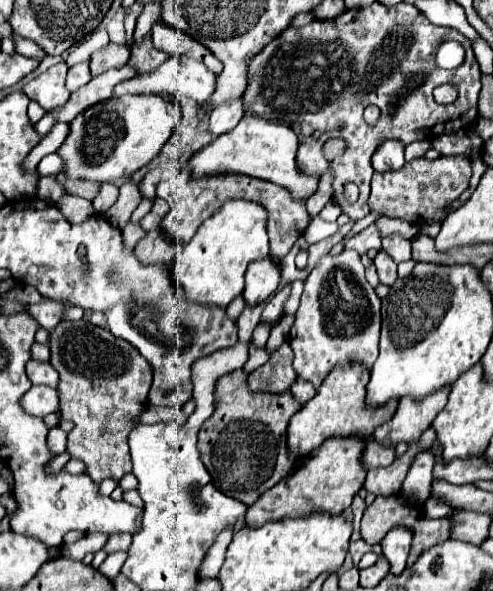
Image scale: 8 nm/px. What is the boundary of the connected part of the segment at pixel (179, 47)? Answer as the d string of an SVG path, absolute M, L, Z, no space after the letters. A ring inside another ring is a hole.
M157 22L151 30L151 42L153 48L159 52L167 52L169 56L191 56L195 60L201 60L215 76L223 72L223 64L199 42L195 42L191 36L183 36L171 26L165 26L163 22Z

